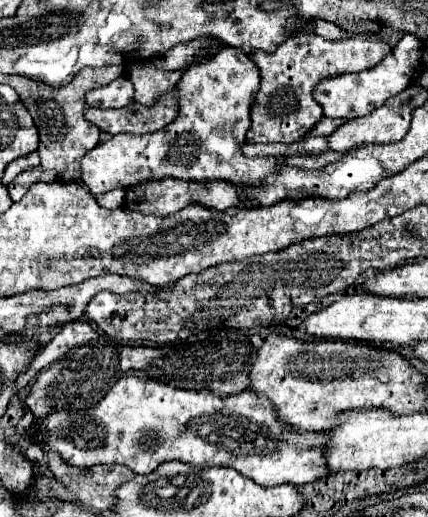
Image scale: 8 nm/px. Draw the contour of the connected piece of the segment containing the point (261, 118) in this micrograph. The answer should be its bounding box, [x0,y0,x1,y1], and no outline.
[247,34,389,142]

